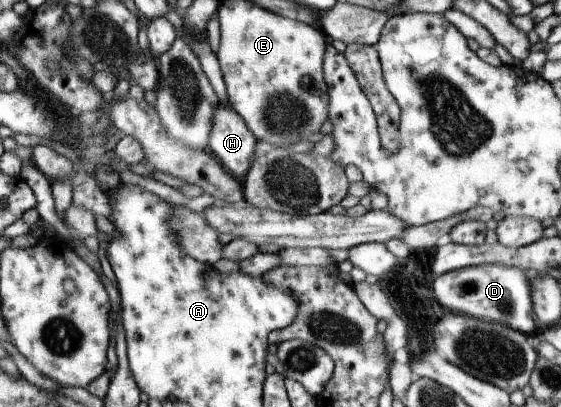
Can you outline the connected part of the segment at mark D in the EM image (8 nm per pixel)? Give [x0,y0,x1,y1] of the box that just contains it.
[432,264,534,335]

